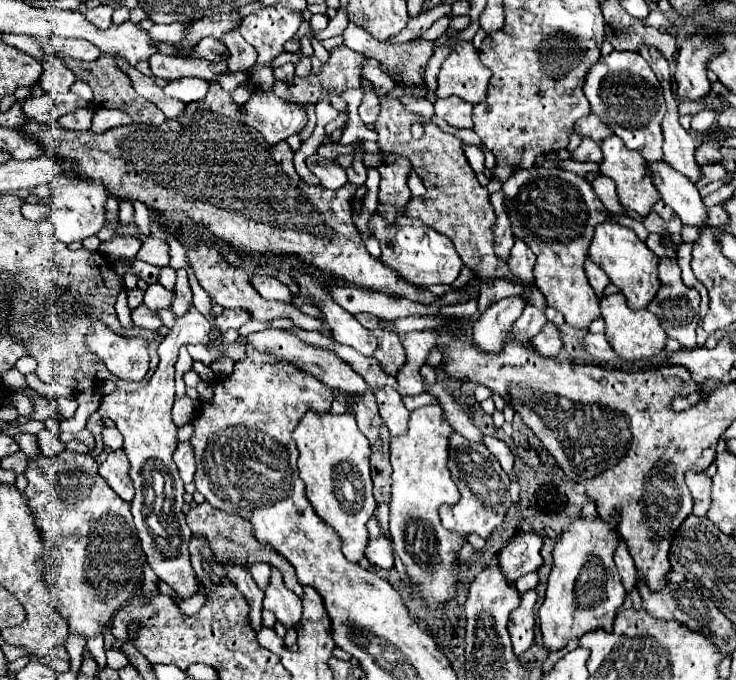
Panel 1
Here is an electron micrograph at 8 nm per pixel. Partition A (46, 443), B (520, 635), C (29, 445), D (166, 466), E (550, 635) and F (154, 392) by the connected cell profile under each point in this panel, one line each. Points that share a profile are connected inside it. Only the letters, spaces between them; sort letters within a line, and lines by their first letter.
A
B
C
D F
E

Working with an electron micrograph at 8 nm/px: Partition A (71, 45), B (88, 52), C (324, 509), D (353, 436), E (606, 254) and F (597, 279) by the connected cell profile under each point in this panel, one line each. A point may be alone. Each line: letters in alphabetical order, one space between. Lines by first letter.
A B
C D
E
F

